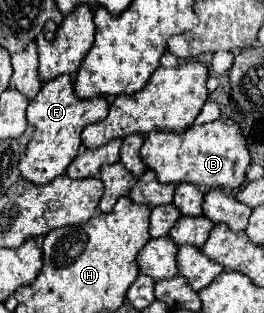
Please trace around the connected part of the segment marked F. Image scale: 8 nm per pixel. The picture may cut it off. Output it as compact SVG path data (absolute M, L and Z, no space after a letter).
M70 75L56 77L42 85L40 93L34 101L28 105L26 121L28 127L20 139L24 139L24 157L20 157L18 169L22 179L34 183L34 185L46 185L52 179L66 173L68 165L76 157L76 151L80 147L80 133L86 125L98 123L108 113L108 101L106 97L94 97L94 99L78 99L74 93L74 85Z

